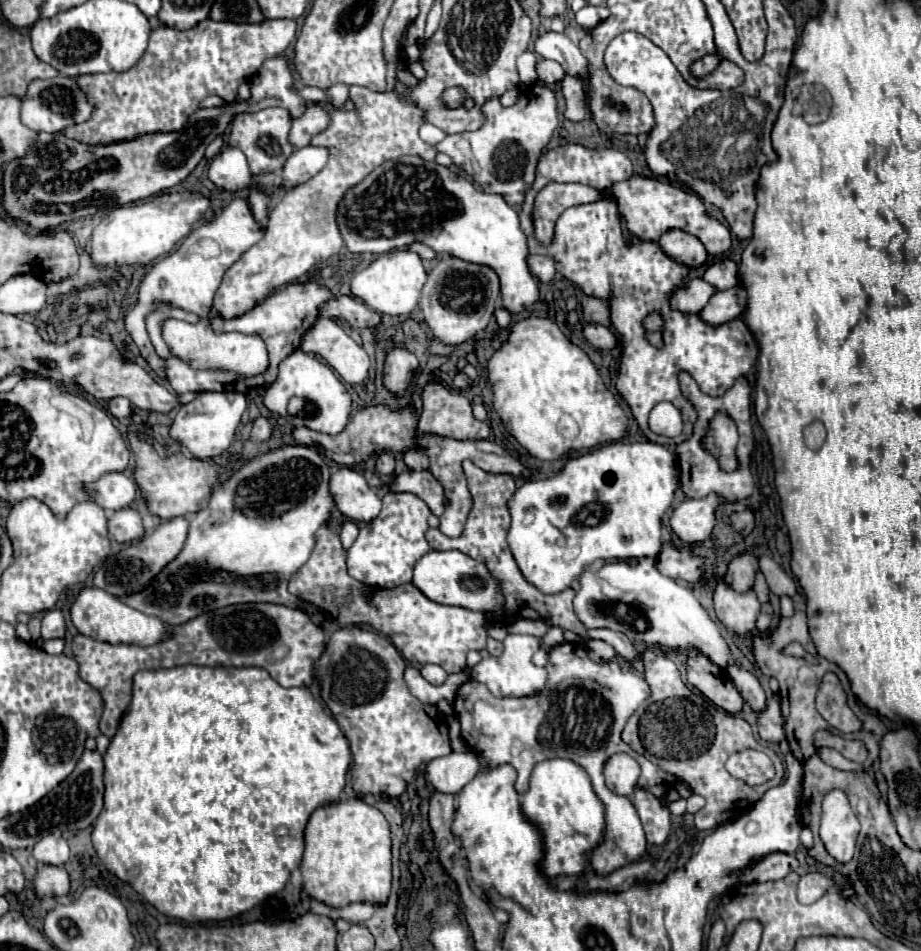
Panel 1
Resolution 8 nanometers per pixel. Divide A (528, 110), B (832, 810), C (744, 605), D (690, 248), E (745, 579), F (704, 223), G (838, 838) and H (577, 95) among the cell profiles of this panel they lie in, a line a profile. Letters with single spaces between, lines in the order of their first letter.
A
B G
C
D
E
F
H

